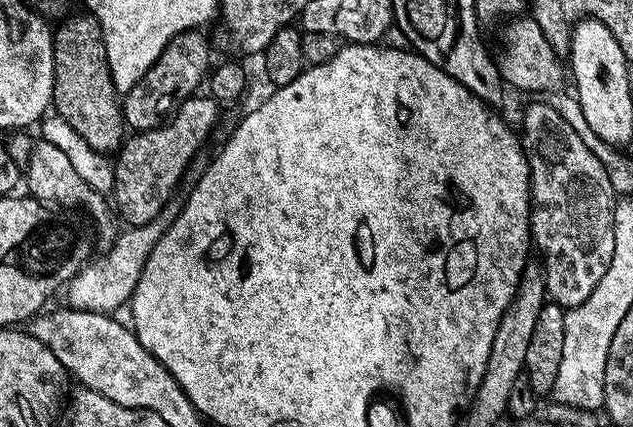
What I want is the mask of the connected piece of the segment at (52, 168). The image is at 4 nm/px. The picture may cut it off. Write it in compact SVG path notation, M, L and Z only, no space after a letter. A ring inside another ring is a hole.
M42 139L35 144L31 151L30 161L24 166L24 185L30 188L27 189L29 196L36 201L43 203L55 201L56 204L62 205L58 207L69 207L71 210L81 211L88 217L90 213L89 220L92 222L97 236L99 233L106 243L114 241L116 237L115 218L112 216L112 209L107 198L103 194L97 193L80 177L76 167L72 167L71 161L68 160L68 155L64 155L64 151L60 151L60 147L56 147L53 141ZM106 201L108 206L106 206ZM110 213L112 218L110 218Z

